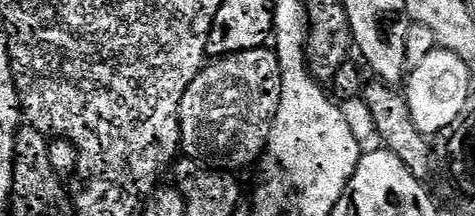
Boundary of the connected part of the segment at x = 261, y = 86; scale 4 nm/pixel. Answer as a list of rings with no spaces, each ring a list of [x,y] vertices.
[[[270,47],[227,54],[215,65],[207,64],[188,91],[184,91],[178,112],[178,132],[185,156],[226,171],[237,171],[254,160],[257,162],[266,152],[282,98],[282,72],[278,54]]]

